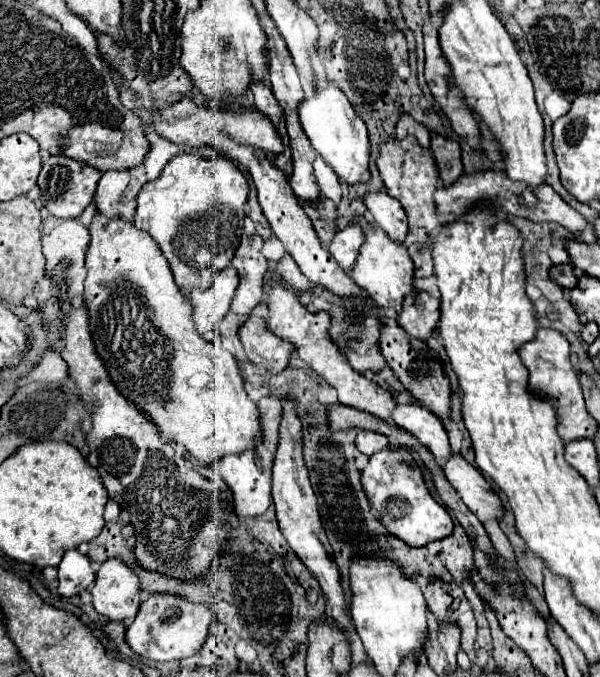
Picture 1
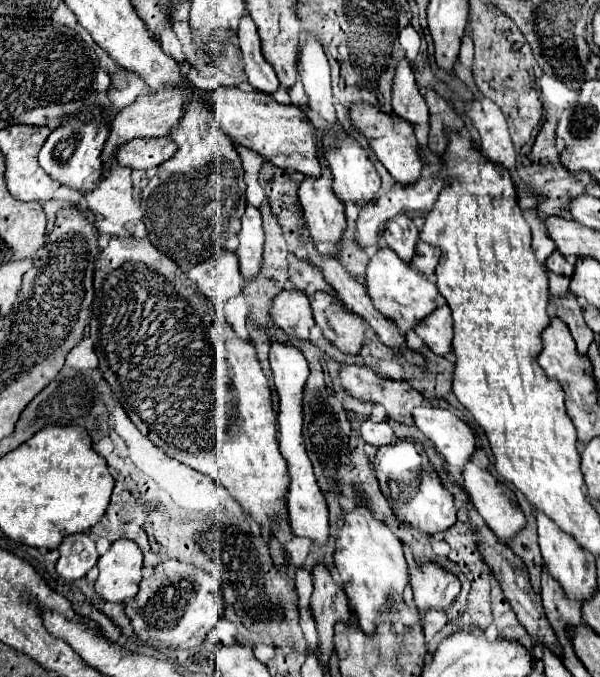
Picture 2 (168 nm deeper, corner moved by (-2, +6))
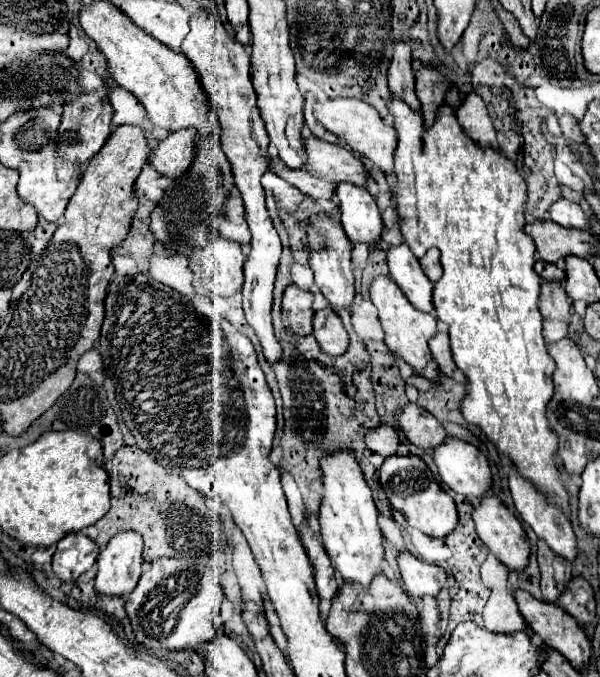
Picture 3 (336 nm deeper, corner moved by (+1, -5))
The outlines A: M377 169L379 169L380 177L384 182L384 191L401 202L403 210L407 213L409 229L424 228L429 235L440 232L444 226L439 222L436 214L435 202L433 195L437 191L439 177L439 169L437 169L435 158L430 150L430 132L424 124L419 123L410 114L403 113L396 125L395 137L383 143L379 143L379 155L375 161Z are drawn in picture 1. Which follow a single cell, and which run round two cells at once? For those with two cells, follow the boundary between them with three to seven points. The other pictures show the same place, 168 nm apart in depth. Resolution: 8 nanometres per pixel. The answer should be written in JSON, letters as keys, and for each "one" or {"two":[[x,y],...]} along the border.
{"A":{"two":[[395,137],[413,136],[423,147],[429,148]]}}

